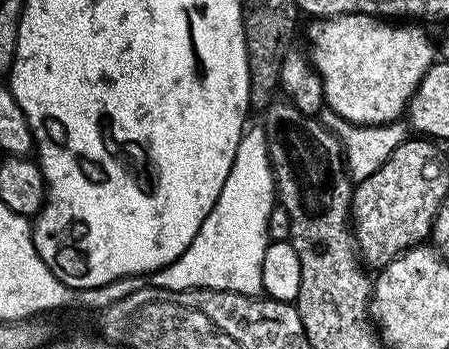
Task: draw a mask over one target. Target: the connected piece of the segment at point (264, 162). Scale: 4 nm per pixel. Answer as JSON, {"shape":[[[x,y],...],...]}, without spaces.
{"shape":[[[251,125],[245,131],[236,148],[236,160],[232,160],[232,172],[228,172],[228,180],[224,180],[224,188],[220,188],[220,196],[208,212],[200,232],[188,244],[184,256],[180,256],[163,270],[157,270],[149,275],[149,285],[155,290],[230,290],[234,294],[258,296],[263,293],[262,265],[266,255],[268,239],[268,216],[276,205],[276,191],[274,188],[274,169],[270,163],[270,153],[266,143],[265,125]]]}

